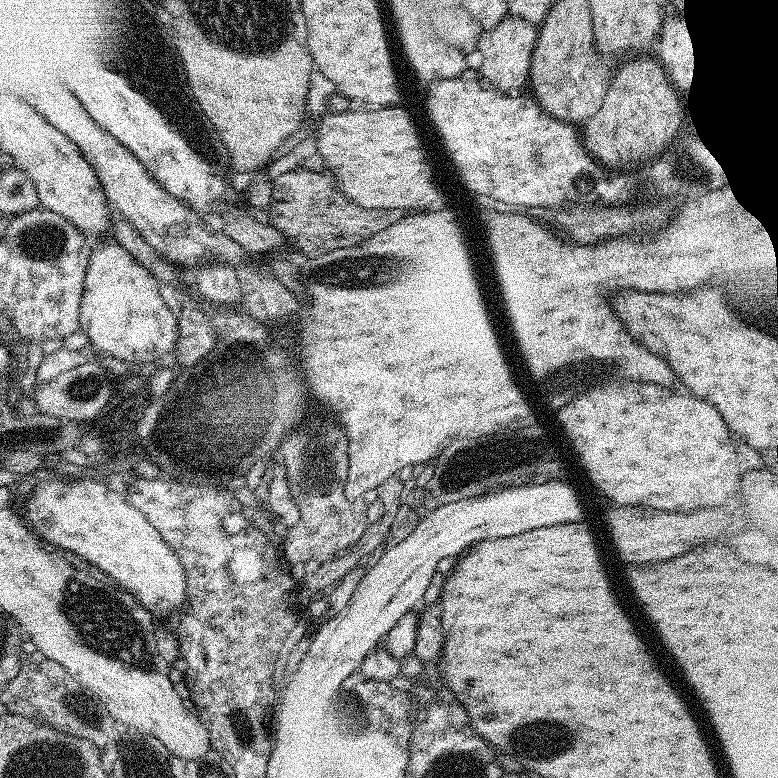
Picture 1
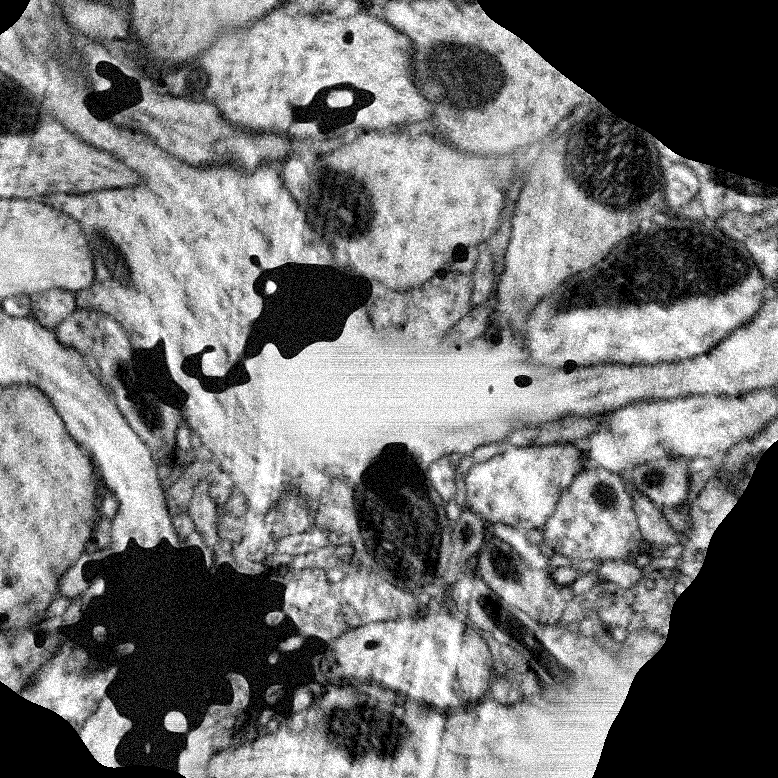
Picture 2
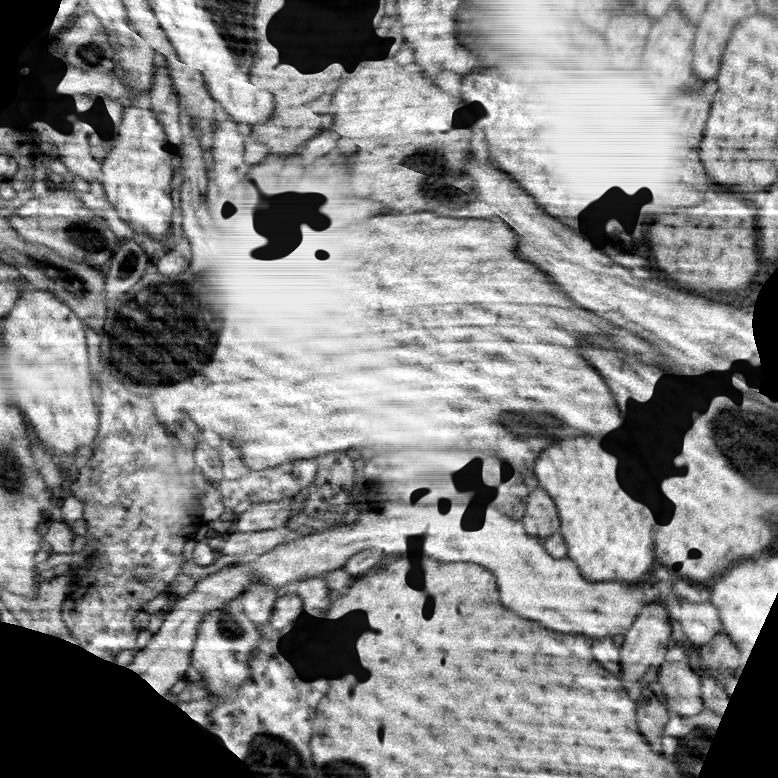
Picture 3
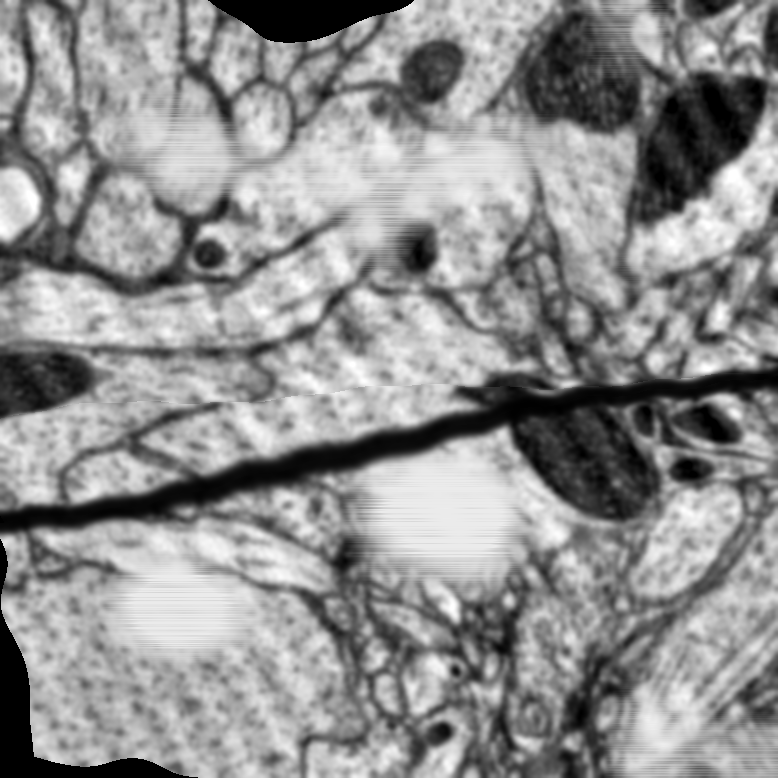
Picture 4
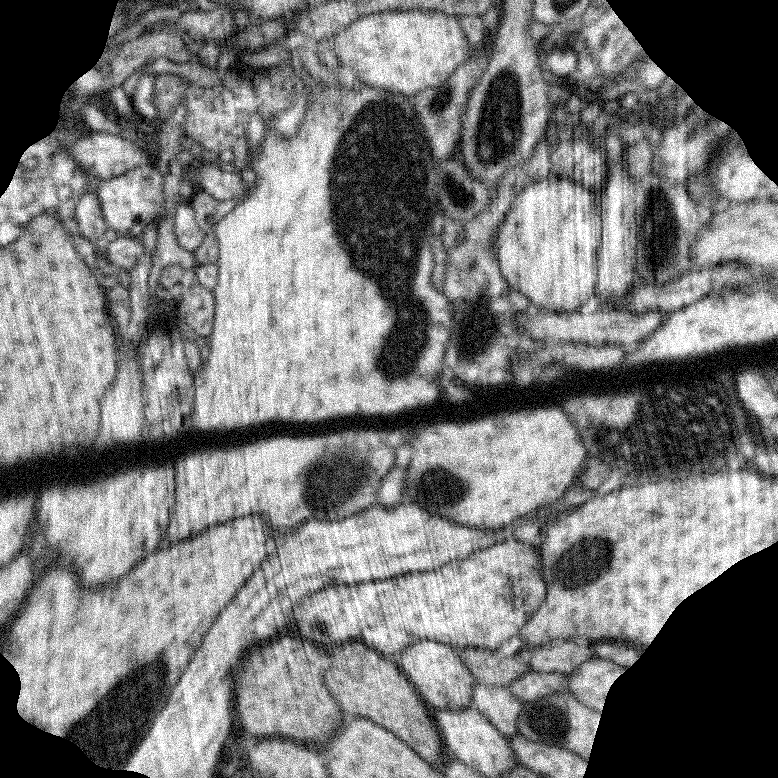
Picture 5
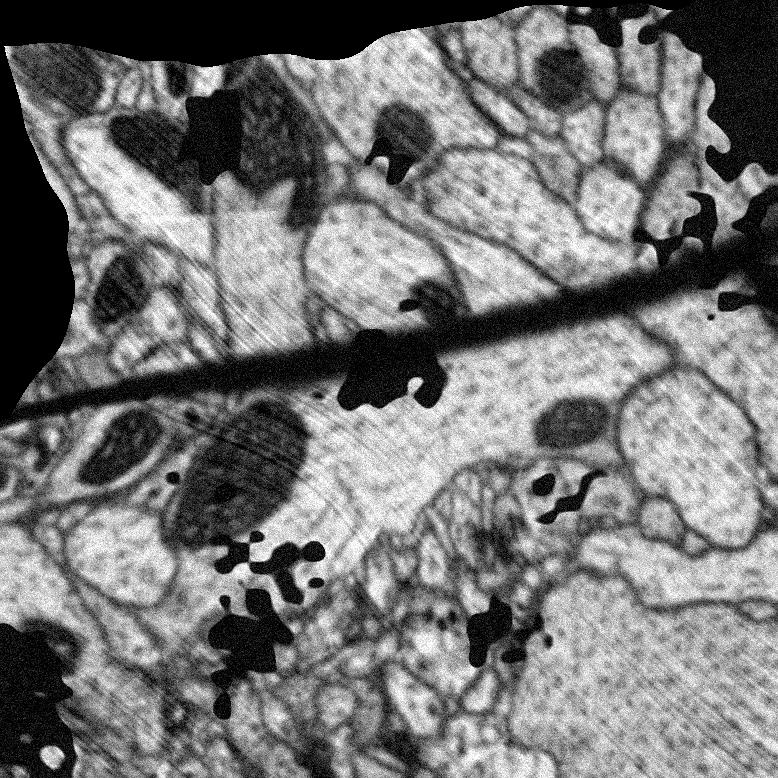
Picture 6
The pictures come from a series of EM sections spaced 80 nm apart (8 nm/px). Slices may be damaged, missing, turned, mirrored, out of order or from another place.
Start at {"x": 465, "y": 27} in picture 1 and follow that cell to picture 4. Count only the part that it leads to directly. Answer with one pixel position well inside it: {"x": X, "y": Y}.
{"x": 308, "y": 80}

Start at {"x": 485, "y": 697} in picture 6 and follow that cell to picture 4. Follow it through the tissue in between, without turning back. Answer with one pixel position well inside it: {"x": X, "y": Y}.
{"x": 384, "y": 693}

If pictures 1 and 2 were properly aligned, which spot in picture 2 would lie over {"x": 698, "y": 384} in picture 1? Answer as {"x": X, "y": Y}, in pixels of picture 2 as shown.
{"x": 12, "y": 188}

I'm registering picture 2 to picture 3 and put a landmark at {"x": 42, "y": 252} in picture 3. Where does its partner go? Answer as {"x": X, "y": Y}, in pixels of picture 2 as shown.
{"x": 521, "y": 621}

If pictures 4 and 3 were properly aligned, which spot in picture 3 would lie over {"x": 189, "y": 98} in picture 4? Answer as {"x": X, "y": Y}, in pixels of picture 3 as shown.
{"x": 690, "y": 119}

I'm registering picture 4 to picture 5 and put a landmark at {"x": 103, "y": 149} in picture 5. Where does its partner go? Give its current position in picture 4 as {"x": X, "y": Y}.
{"x": 463, "y": 736}

